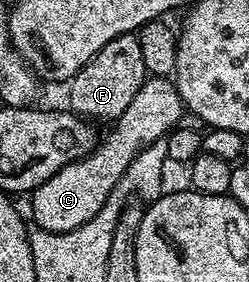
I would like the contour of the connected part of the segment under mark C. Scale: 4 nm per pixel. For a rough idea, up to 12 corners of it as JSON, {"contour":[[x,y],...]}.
{"contour":[[147,77],[90,155],[30,194],[33,225],[64,233],[102,208],[130,162],[186,109]]}

